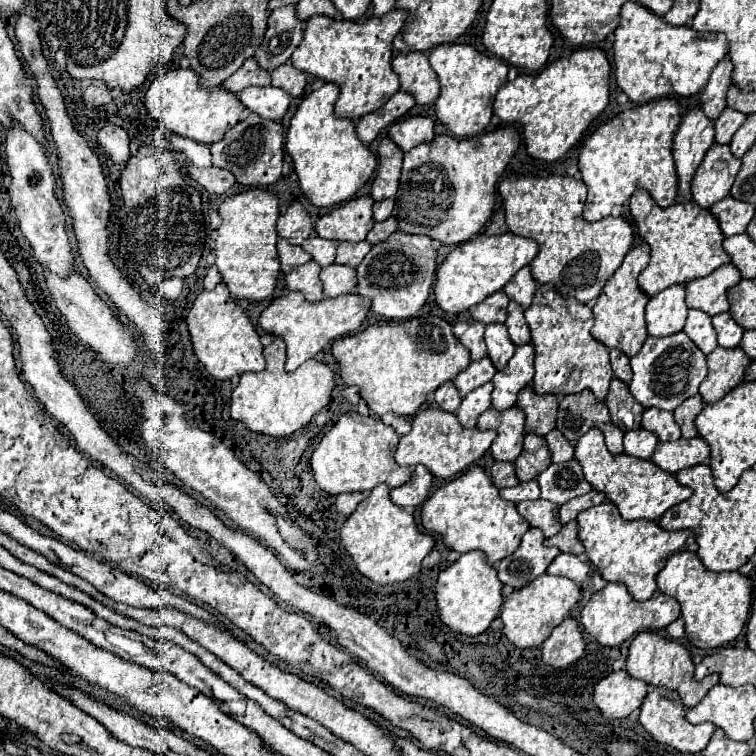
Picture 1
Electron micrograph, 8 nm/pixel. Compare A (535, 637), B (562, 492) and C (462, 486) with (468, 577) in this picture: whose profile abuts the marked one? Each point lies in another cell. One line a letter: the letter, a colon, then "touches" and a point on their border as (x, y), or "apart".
A: touches (500, 607)
B: apart
C: touches (483, 552)

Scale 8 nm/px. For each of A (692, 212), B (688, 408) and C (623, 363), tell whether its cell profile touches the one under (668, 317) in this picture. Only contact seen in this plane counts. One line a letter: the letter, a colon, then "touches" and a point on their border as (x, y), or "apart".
A: touches (666, 288)
B: apart
C: apart

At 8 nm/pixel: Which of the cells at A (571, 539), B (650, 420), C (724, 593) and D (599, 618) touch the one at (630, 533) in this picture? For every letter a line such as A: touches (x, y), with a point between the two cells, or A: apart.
A: touches (580, 538)
B: apart
C: touches (664, 566)
D: touches (631, 594)

